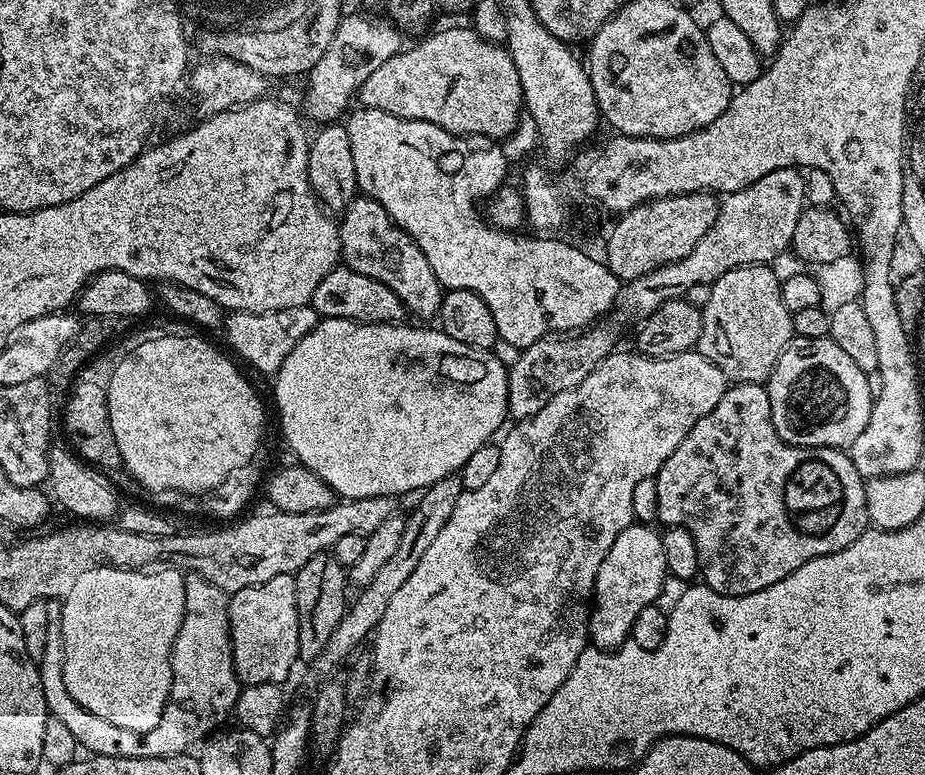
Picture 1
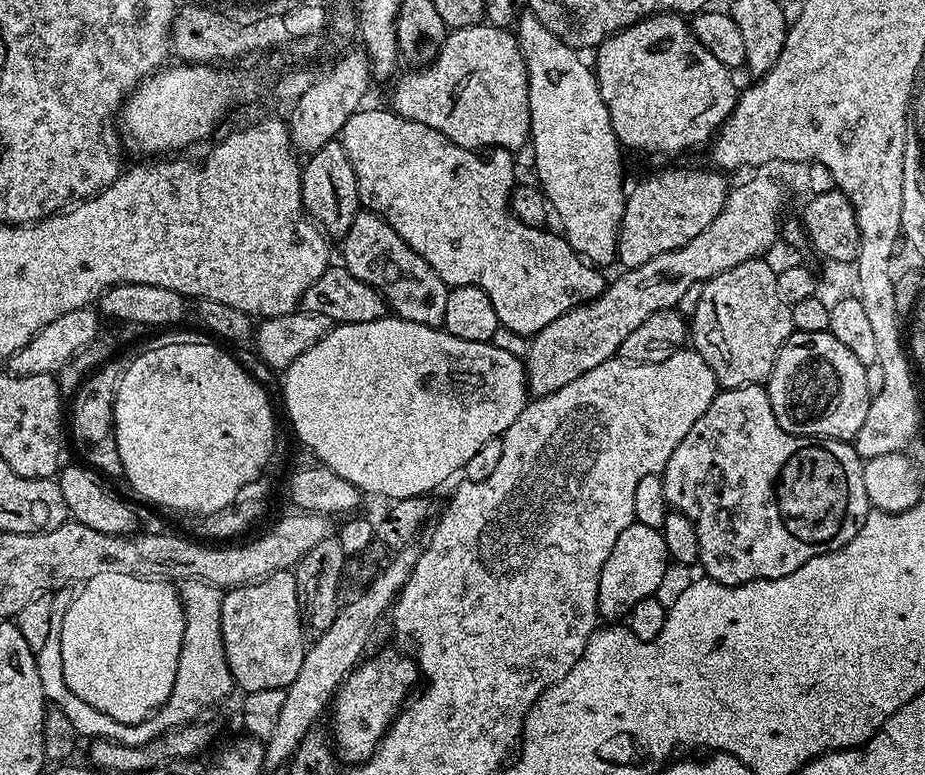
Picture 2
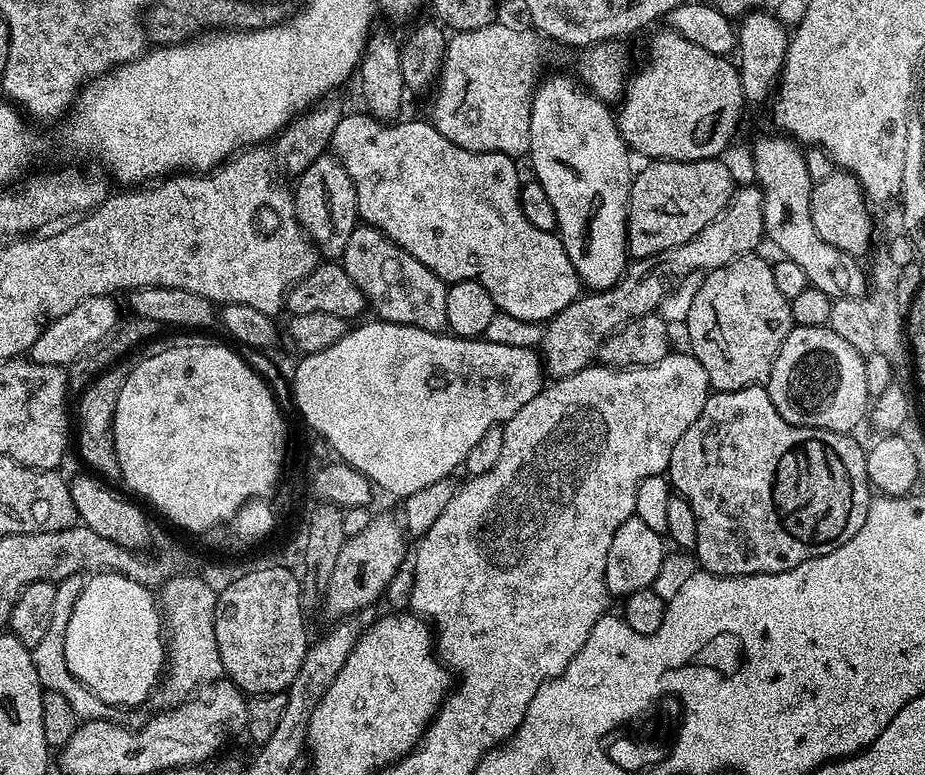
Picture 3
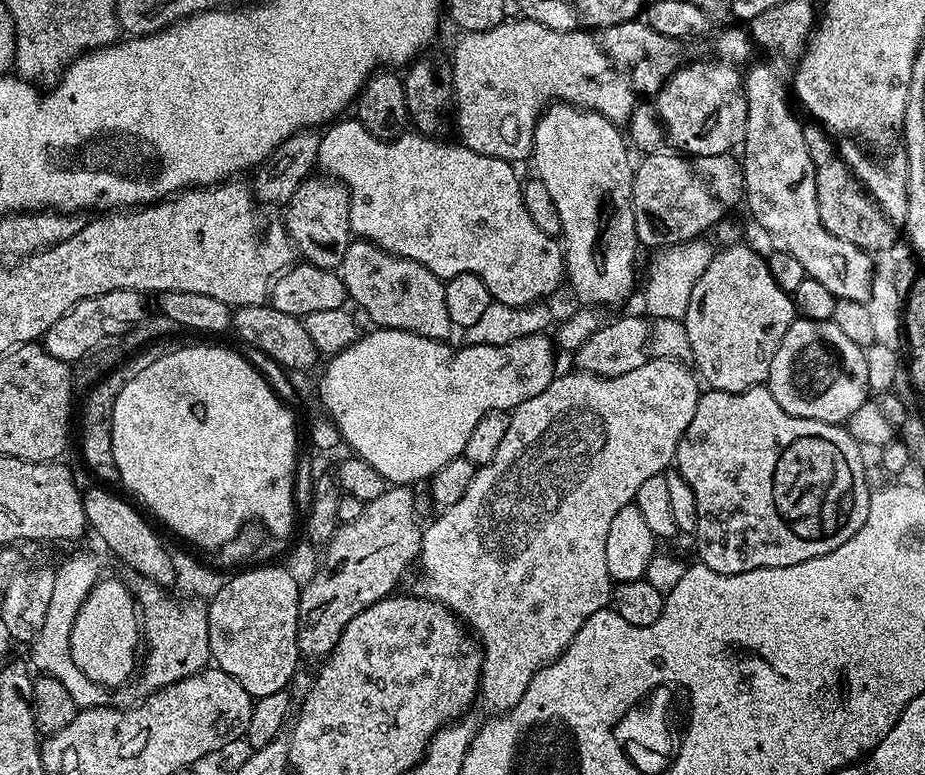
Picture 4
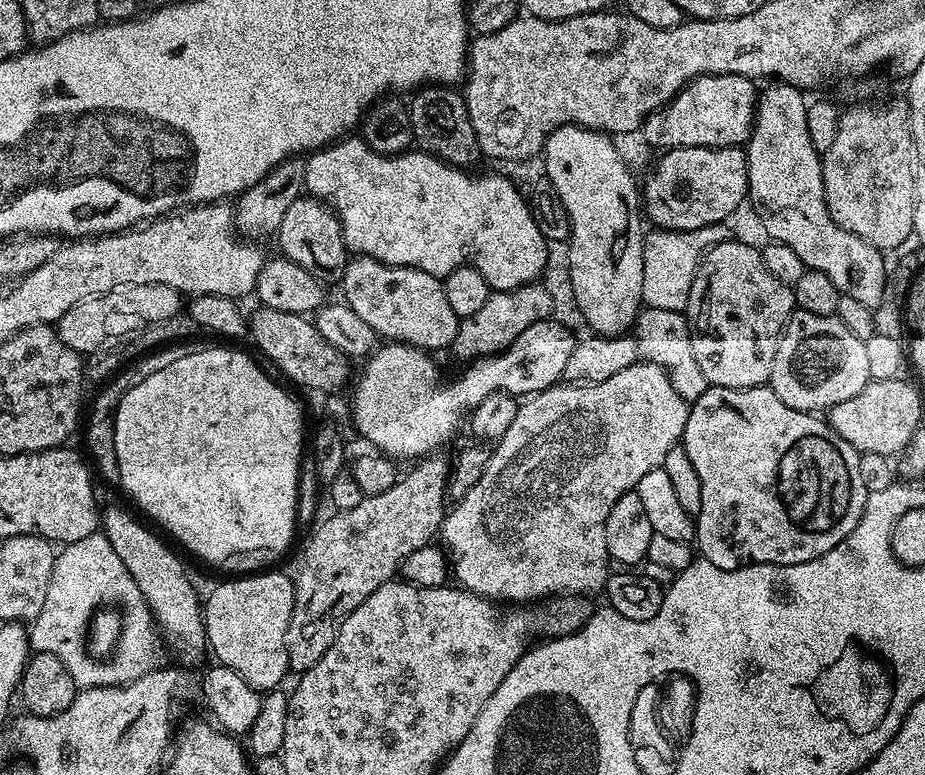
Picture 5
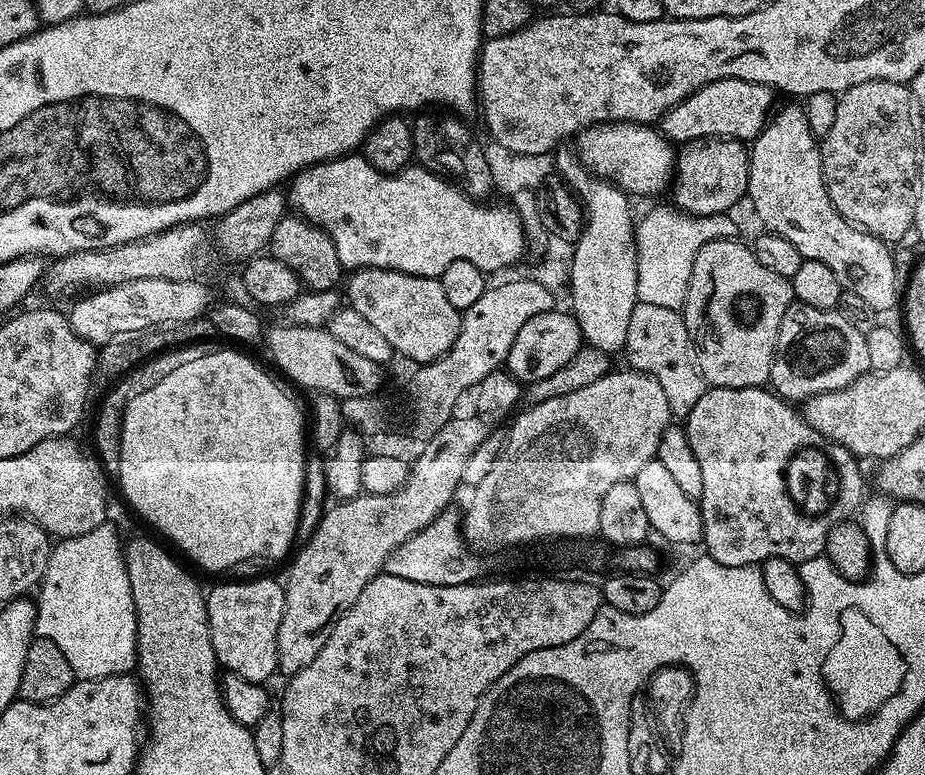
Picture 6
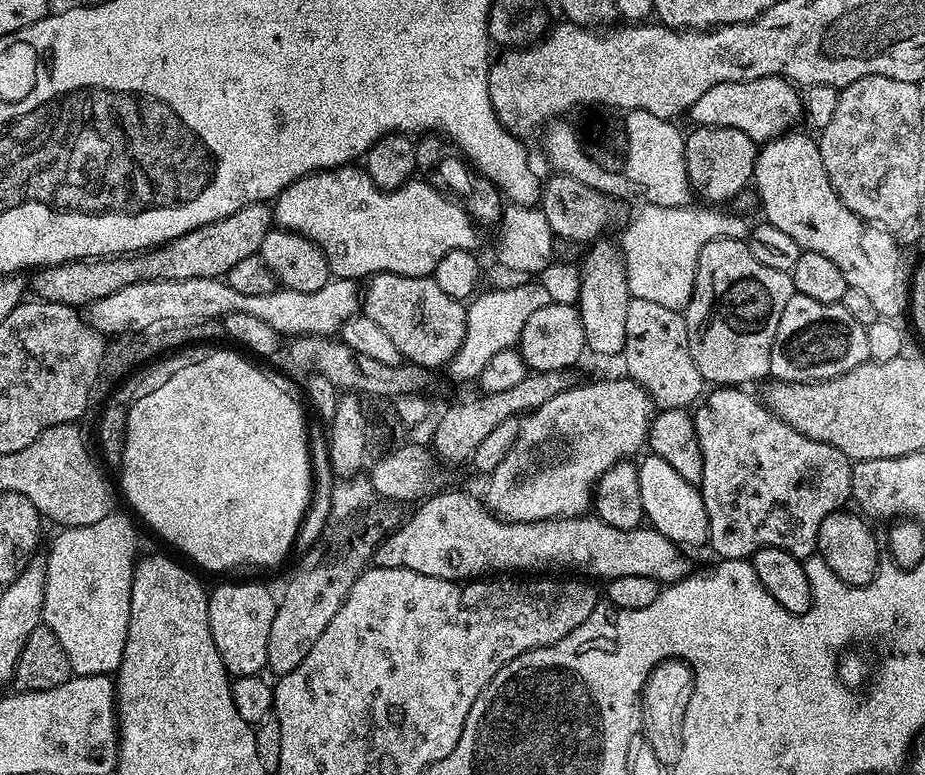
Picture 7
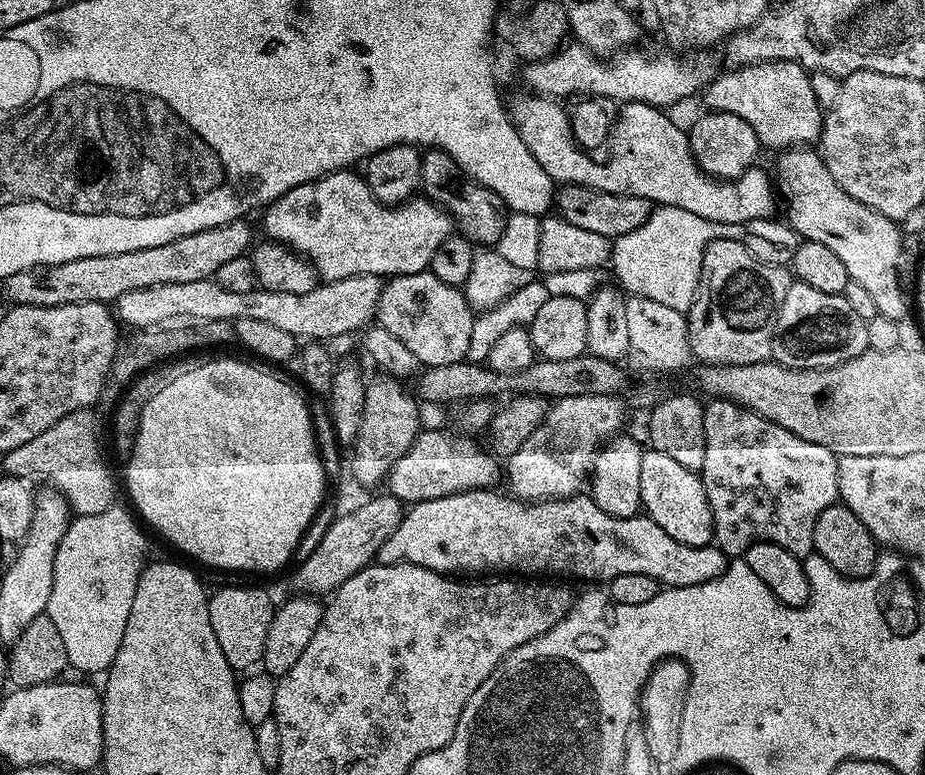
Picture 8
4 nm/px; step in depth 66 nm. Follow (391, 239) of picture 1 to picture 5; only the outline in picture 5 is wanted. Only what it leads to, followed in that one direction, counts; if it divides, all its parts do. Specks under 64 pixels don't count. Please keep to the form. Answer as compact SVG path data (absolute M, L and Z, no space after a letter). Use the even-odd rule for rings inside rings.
M353 255L342 274L338 288L339 291L344 291L343 303L348 304L350 310L354 310L354 314L360 315L376 331L377 337L388 342L422 348L432 354L436 354L439 348L451 349L459 330L461 317L456 316L453 308L450 307L441 277L431 276L417 268L383 264L382 261L369 256Z

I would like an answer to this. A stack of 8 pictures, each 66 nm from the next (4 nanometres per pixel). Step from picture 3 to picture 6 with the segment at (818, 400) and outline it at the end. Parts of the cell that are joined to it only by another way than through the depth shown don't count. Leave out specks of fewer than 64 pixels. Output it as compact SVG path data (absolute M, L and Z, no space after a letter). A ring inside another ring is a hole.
M793 302L782 318L772 363L771 391L789 402L842 390L870 369L866 335L859 332L839 310L814 310Z

